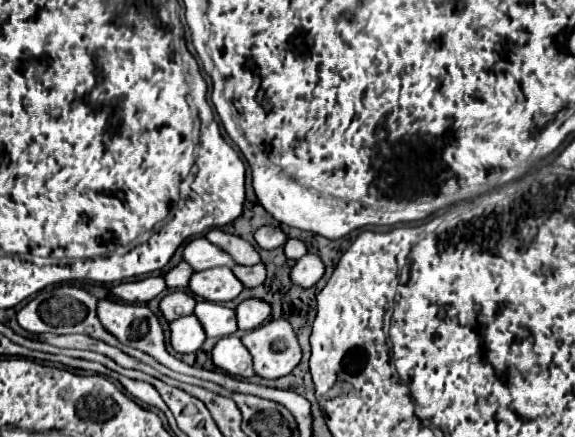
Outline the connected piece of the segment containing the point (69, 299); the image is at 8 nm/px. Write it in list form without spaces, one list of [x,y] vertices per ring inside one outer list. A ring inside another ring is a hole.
[[[55,286],[55,288],[47,288],[41,290],[33,300],[29,300],[19,312],[17,312],[17,322],[23,330],[33,332],[33,334],[41,334],[41,332],[53,332],[53,334],[87,334],[95,340],[105,342],[107,338],[111,338],[111,334],[103,332],[95,314],[95,304],[97,298],[93,298],[89,292],[85,292],[83,288],[77,286]],[[77,314],[85,314],[81,320],[75,320]]]

